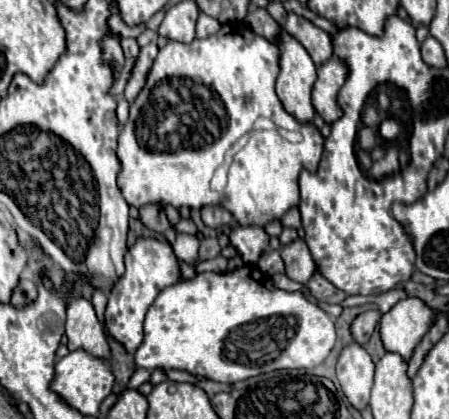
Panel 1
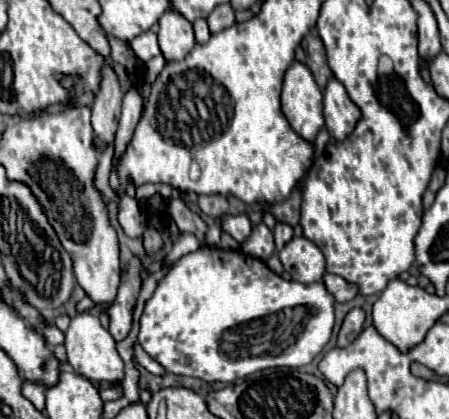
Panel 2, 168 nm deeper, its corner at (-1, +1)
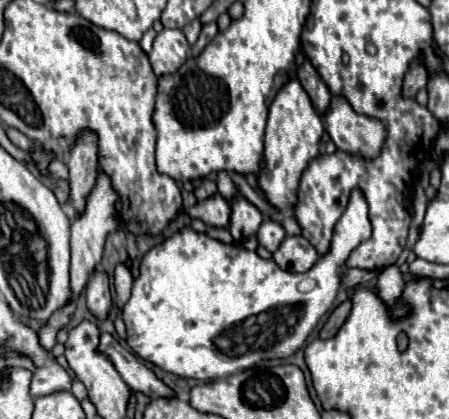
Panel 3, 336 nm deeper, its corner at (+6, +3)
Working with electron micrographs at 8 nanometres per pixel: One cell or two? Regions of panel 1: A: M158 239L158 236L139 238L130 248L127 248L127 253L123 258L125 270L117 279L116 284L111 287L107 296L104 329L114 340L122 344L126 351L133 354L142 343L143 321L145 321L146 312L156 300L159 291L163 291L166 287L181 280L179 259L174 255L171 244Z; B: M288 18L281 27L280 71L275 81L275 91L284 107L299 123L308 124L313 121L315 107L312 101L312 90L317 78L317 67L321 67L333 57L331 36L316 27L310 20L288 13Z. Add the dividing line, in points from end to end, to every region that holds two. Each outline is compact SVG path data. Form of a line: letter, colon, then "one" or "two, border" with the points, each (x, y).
A: one
B: two, border (281, 30), (283, 29), (289, 34), (309, 54), (316, 67)

